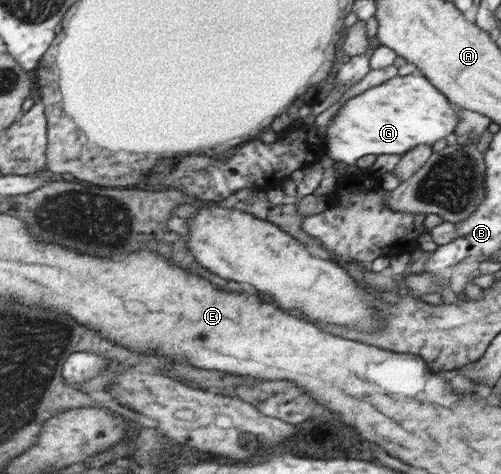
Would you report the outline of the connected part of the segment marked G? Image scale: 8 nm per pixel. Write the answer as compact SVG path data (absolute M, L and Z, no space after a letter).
M419 72L405 76L395 75L343 103L343 106L337 110L337 116L330 120L328 126L325 127L325 135L321 135L323 144L325 144L323 152L334 161L344 162L353 168L355 160L361 158L361 156L367 156L367 154L402 155L410 152L413 146L420 144L431 146L433 142L443 140L449 134L449 130L453 130L457 126L457 114L445 98L446 96L439 94L425 80L425 76L419 74Z

